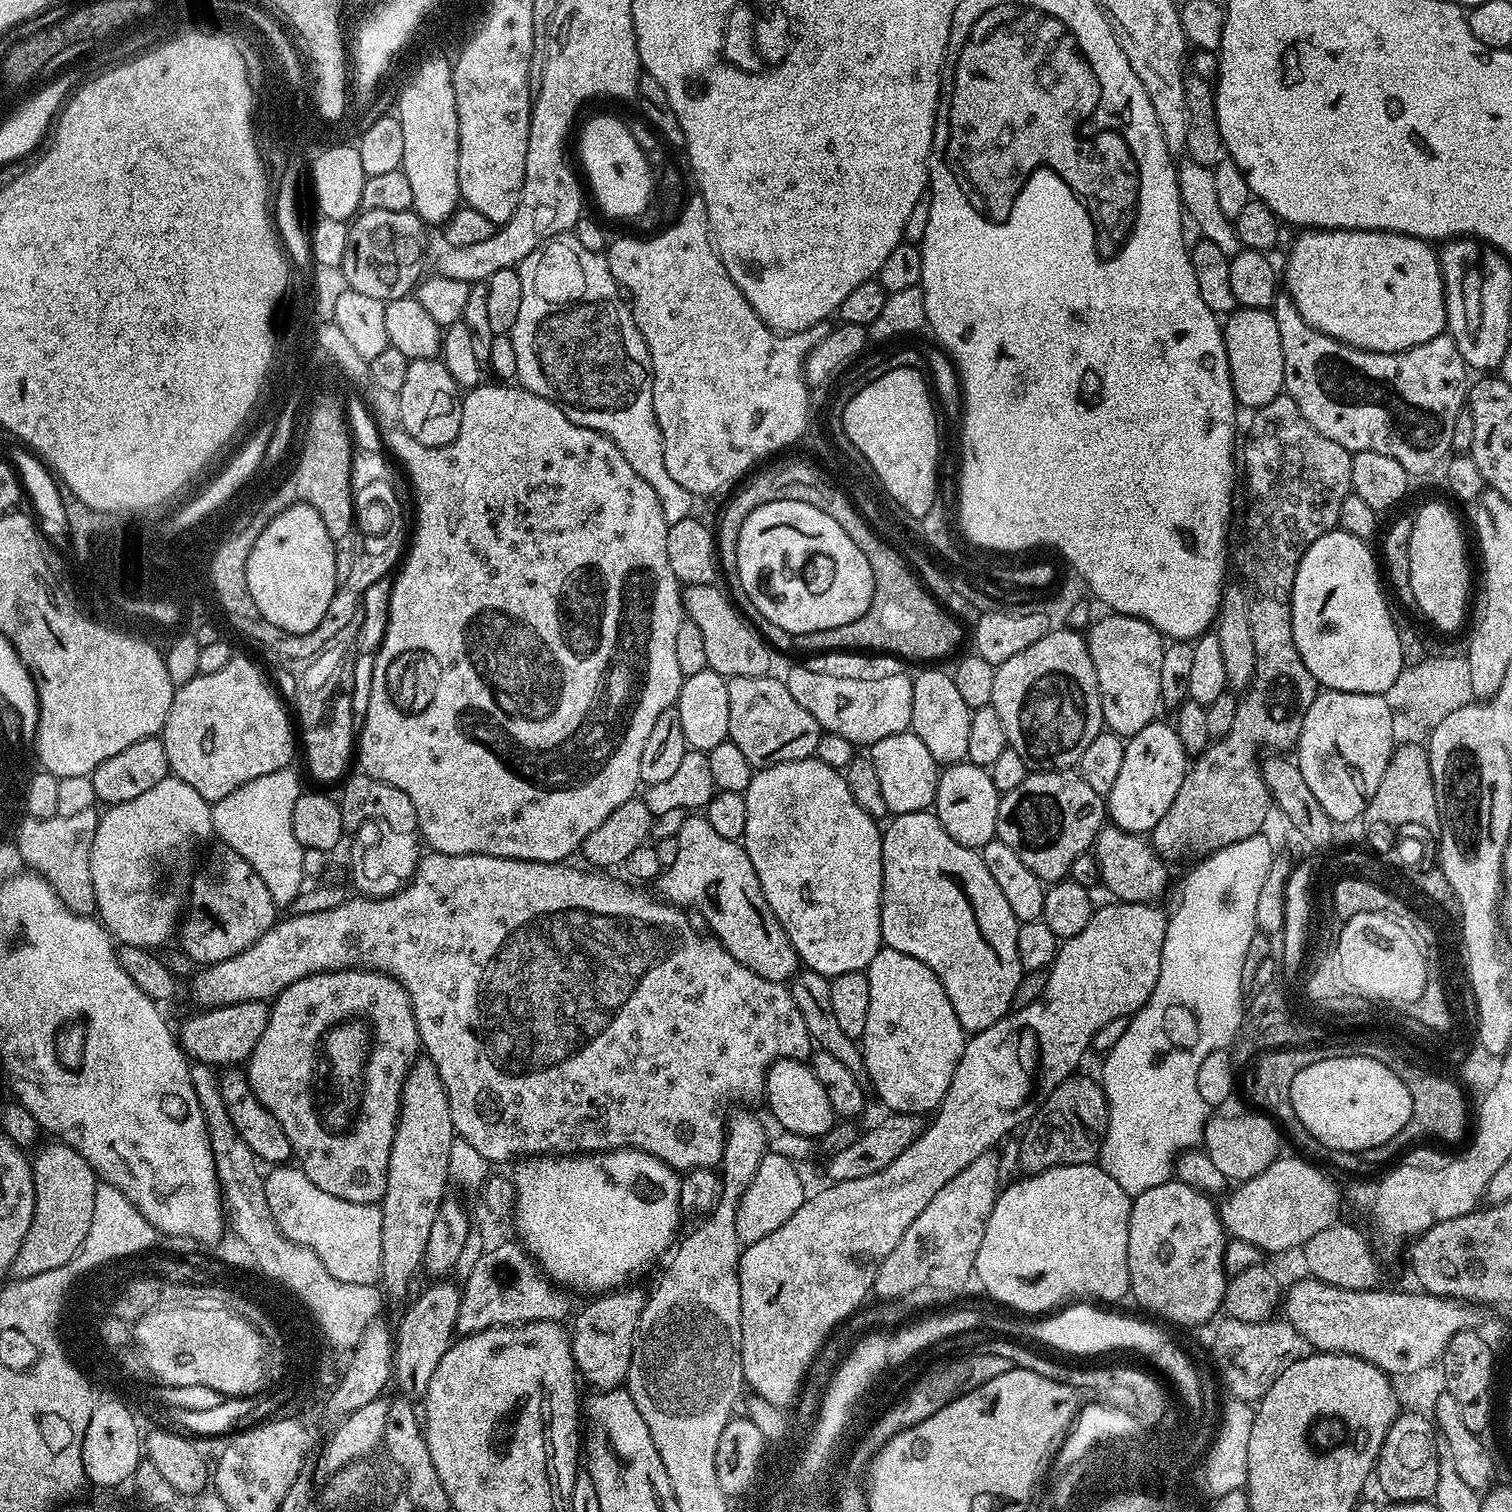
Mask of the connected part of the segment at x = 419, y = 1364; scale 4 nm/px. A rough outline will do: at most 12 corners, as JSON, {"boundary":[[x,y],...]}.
{"boundary":[[436,1280],[394,1334],[393,1379],[418,1398],[454,1338],[461,1291]]}

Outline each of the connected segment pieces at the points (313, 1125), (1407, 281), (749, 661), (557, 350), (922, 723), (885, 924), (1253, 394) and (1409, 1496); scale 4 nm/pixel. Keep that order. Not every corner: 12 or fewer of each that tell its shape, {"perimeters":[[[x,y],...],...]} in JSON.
{"perimeters":[[[295,980],[246,1061],[318,1190],[379,1205],[421,1048],[399,980]],[[1401,232],[1299,233],[1282,284],[1363,352],[1445,331],[1440,257]],[[689,583],[687,619],[725,678],[769,675],[773,649],[716,584]],[[561,234],[519,264],[516,380],[613,440],[668,525],[652,360],[607,259]],[[951,675],[912,681],[911,732],[937,765],[961,763],[972,712]],[[931,811],[882,832],[883,947],[931,966],[965,1033],[1025,973],[983,855]],[[1267,308],[1223,321],[1241,409],[1284,392],[1278,322]],[[1423,1411],[1396,1417],[1374,1469],[1389,1501],[1432,1500],[1442,1451]]]}

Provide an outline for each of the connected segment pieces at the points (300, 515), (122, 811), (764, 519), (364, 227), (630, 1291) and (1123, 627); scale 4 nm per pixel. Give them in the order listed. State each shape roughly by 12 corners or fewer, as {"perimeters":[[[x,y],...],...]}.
{"perimeters":[[[292,502],[252,541],[258,616],[304,636],[338,587],[318,510]],[[169,774],[99,813],[96,912],[120,944],[173,939],[172,887],[213,839]],[[779,500],[738,534],[738,578],[783,632],[866,614],[876,575],[823,510]],[[412,210],[361,211],[348,229],[347,287],[412,296],[428,248]],[[624,1286],[579,1314],[572,1360],[597,1391],[627,1379],[646,1292]],[[1137,616],[1086,632],[1104,728],[1125,738],[1161,711],[1166,640]]]}

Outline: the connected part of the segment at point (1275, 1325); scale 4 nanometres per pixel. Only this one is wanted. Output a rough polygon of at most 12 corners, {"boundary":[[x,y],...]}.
{"boundary":[[1287,1318],[1217,1319],[1212,1364],[1229,1397],[1258,1402],[1309,1355]]}

